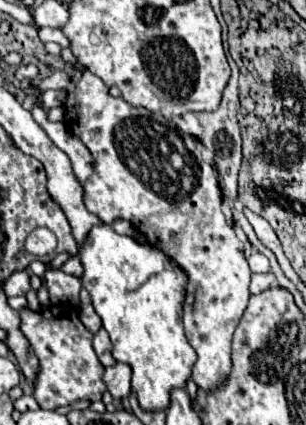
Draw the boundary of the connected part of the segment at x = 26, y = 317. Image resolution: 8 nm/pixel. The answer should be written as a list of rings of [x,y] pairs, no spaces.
[[[50,307],[38,313],[22,309],[20,317],[20,329],[40,361],[40,371],[34,383],[34,399],[40,409],[56,409],[72,405],[74,401],[100,401],[106,391],[106,385],[102,383],[104,367],[92,349],[92,333],[80,323],[78,311],[74,307]]]

